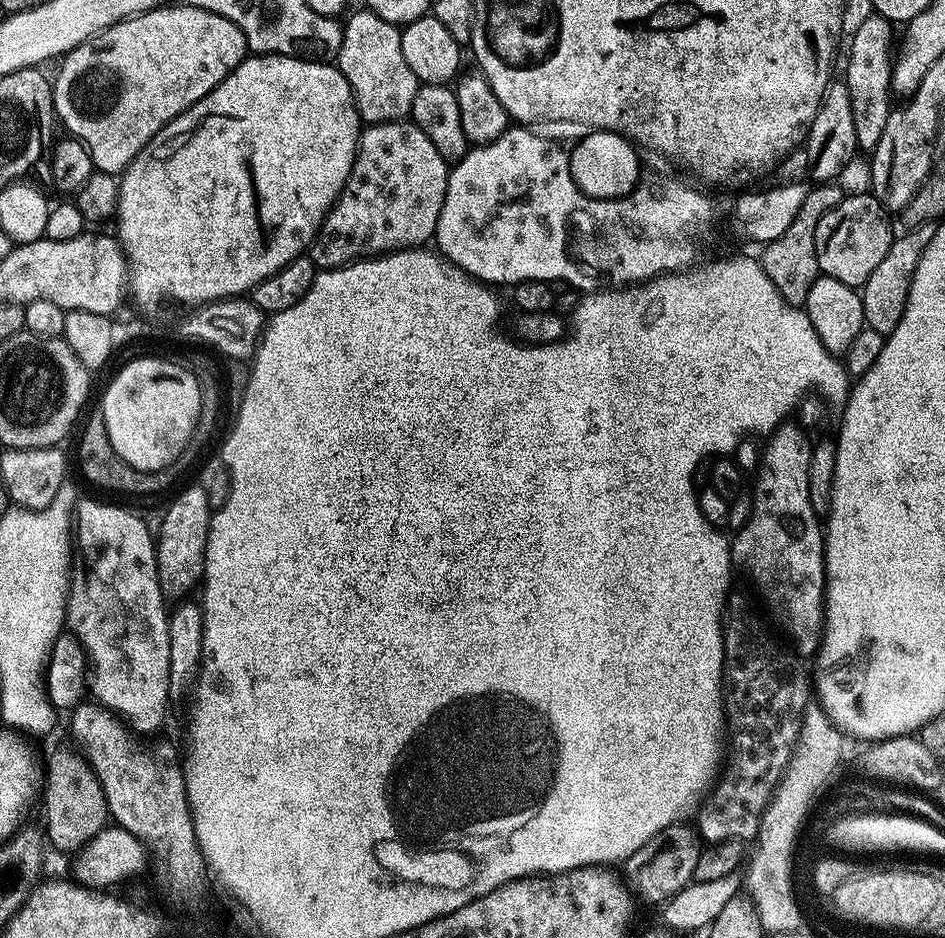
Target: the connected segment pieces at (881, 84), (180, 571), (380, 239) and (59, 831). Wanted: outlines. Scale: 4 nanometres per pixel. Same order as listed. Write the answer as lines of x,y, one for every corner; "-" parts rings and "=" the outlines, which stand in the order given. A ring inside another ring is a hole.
868,14
858,28
860,34
850,39
846,48
846,59
850,64
850,70
846,70
842,80
848,85
850,110
854,110
857,149
871,150
878,146
878,138
882,138
882,130
886,130
886,118
894,107
892,90
894,48
891,48
894,24
885,16
=
202,487
188,488
164,512
164,521
160,524
160,532
155,533
156,565
158,566
158,582
162,594
169,601
180,602
187,592
197,591
204,579
204,559
206,558
206,542
208,541
208,524
212,520
214,509
208,505
207,491
=
393,122
391,124
370,124
367,125
360,133
360,146
356,149
356,161
350,170
348,180
340,192
340,198
333,204
327,216
324,217
324,223
320,226
320,231
316,233
315,240
310,245
310,255
317,269
327,270
330,268
344,268
348,264
354,264
357,260
367,260
377,256
386,256
390,252
403,252
405,250
416,250
433,239
438,226
438,214
442,214
442,202
446,198
446,186
448,185
448,173
450,171
449,161
434,150
434,142
422,134
418,125
411,122
=
56,748
49,754
48,760
46,756
46,771
42,776
43,827
46,829
47,843
69,854
80,852
110,820
102,782
98,782
83,751
73,748

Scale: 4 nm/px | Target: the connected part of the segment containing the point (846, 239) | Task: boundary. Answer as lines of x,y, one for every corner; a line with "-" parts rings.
864,192
857,196
845,195
844,201
834,206
834,210
822,214
814,234
814,250
821,273
838,278
838,282
846,282
846,286
854,289
859,289
868,281
870,274
874,274
894,239
889,213
884,205
877,196

